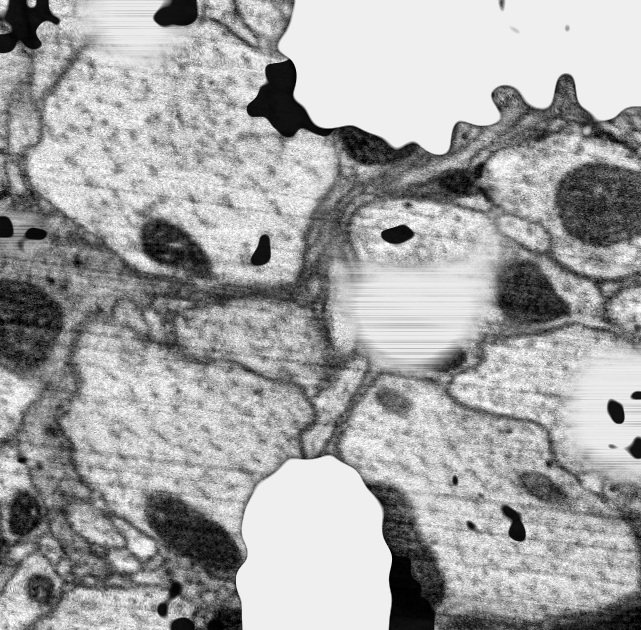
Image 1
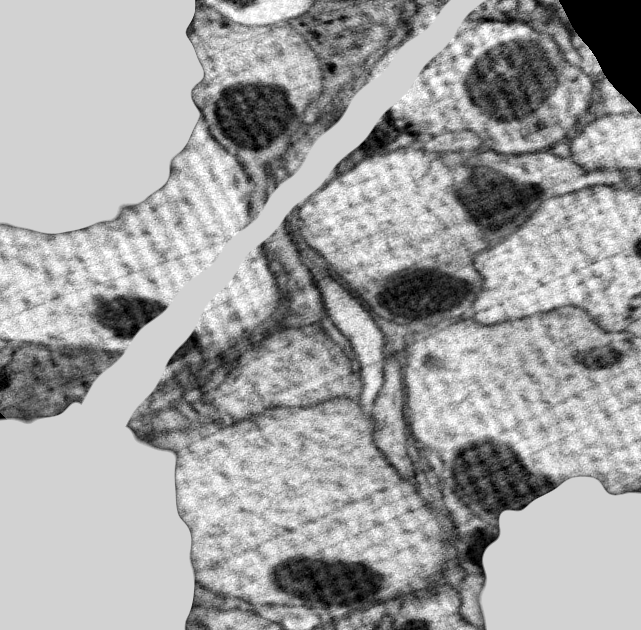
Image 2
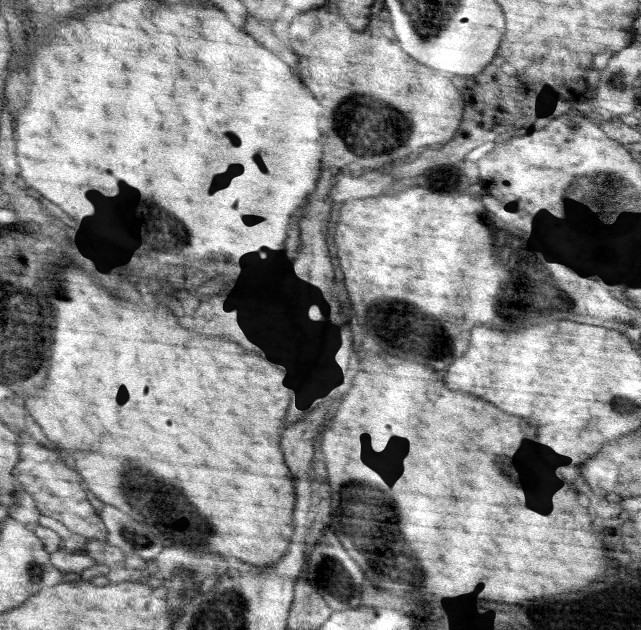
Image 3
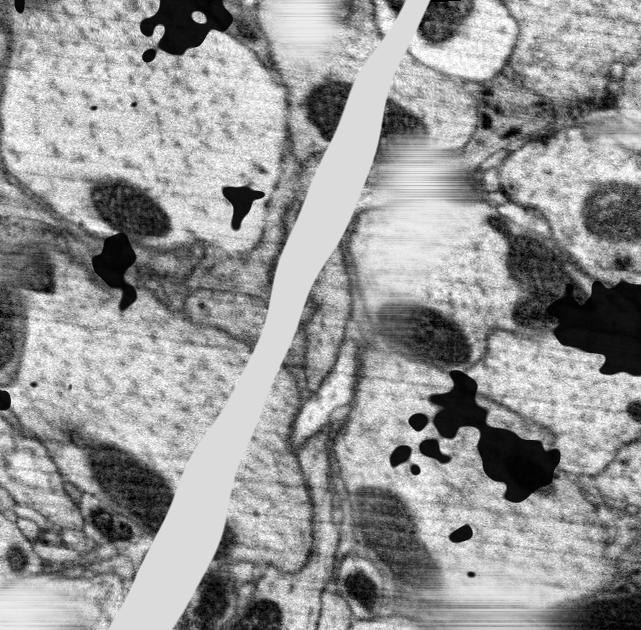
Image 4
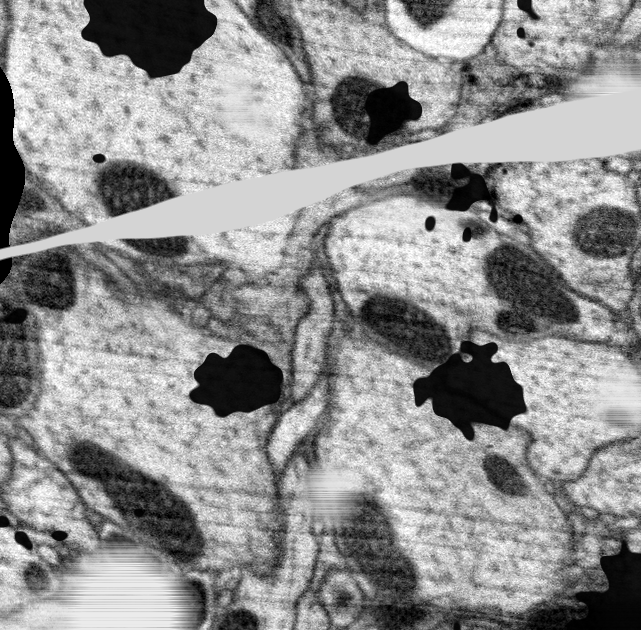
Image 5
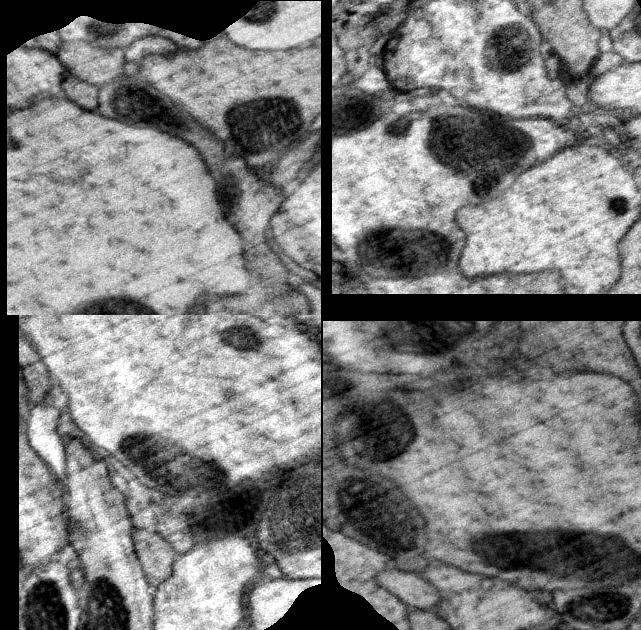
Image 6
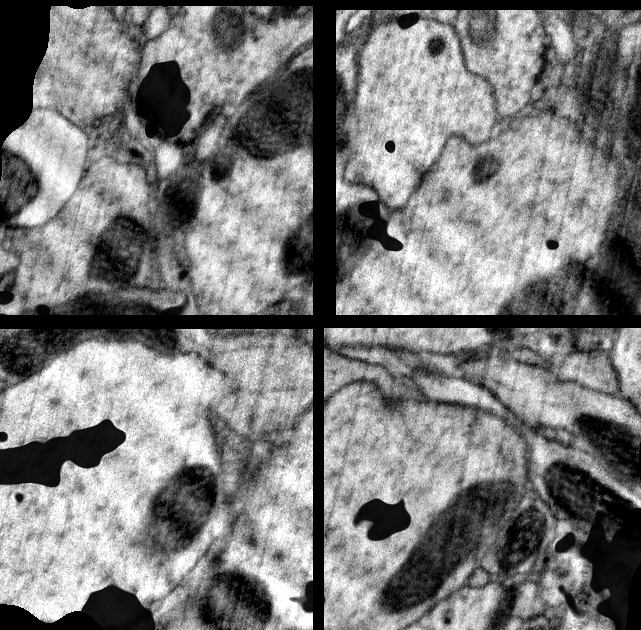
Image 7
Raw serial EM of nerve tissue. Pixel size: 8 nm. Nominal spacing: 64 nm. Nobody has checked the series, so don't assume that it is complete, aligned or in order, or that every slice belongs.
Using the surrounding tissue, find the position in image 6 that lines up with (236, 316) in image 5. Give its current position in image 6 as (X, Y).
(561, 355)

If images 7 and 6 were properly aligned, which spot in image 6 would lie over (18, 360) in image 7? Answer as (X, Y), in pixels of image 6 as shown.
(122, 103)

